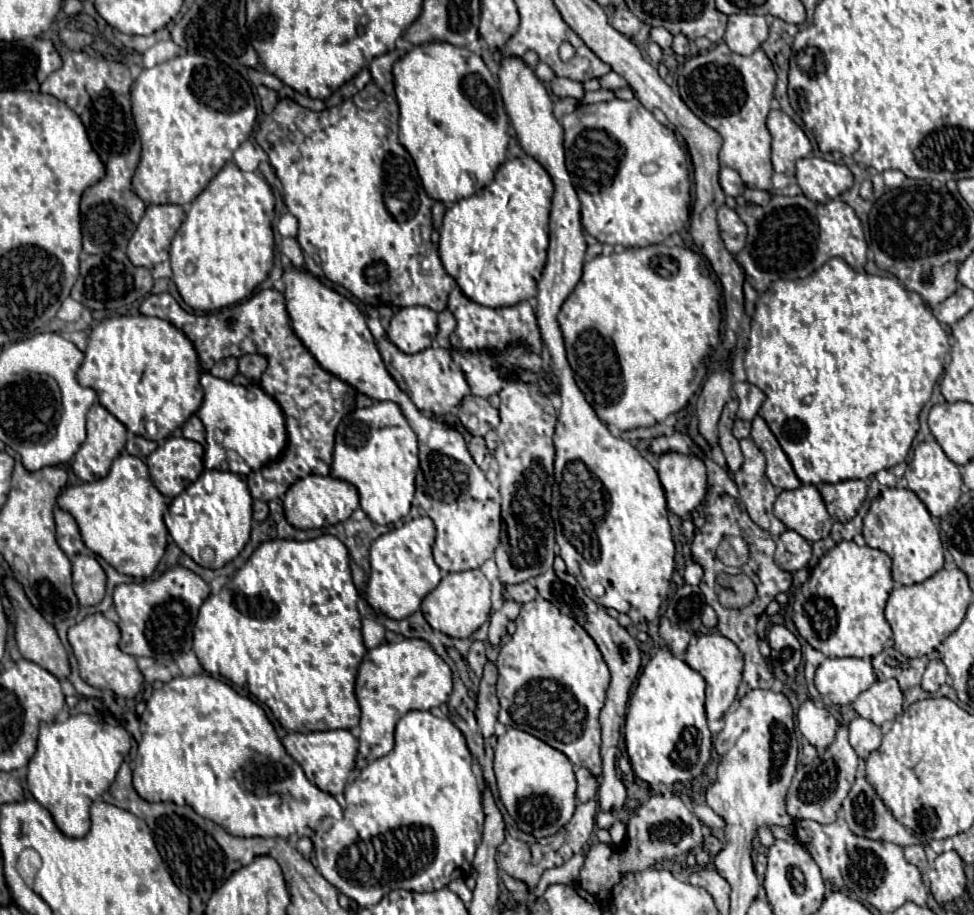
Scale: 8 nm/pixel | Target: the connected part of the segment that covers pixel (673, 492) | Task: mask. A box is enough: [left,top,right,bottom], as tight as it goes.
[658,451,706,519]

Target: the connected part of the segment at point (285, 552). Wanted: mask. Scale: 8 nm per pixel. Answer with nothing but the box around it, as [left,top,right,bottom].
[194,535,366,733]

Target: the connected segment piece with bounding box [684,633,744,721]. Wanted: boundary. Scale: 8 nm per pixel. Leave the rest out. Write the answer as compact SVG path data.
M708 633L698 637L694 643L690 643L688 651L686 651L686 659L684 659L694 671L698 671L704 681L706 681L706 713L708 719L720 719L734 703L736 699L736 691L742 679L742 667L744 667L744 659L740 649L726 639L720 633Z

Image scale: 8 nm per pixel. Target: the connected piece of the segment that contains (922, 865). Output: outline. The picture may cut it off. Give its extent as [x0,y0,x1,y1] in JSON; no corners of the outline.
[904,845,928,871]

